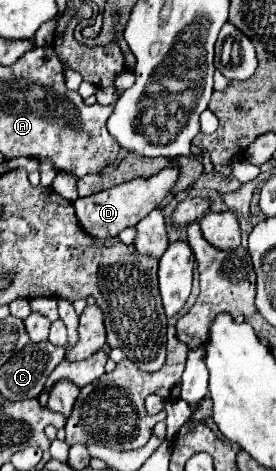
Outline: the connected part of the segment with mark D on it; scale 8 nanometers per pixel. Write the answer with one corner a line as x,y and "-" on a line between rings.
170,166
170,168
164,168
160,174
156,174
152,178
146,178
146,180
136,180
134,178
134,180
118,184
118,186
106,190
106,192
98,192
96,196
78,198
74,202
78,224
92,238
98,238
98,240
112,238
112,236
120,234
124,228
136,226
138,220
148,216
164,200
164,196
170,194
170,188
176,184
176,180
178,180
178,168

